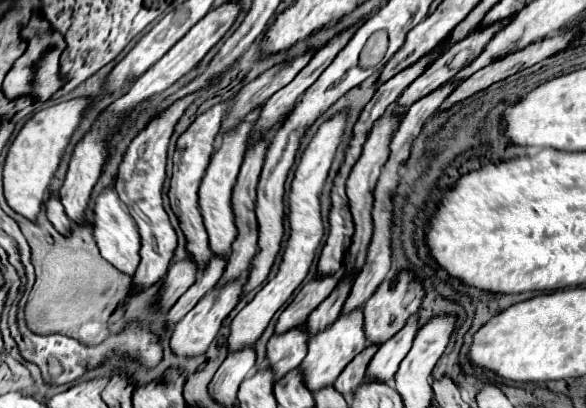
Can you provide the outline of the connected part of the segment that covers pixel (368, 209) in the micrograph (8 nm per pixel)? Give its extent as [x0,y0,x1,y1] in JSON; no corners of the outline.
[342,109,402,277]

